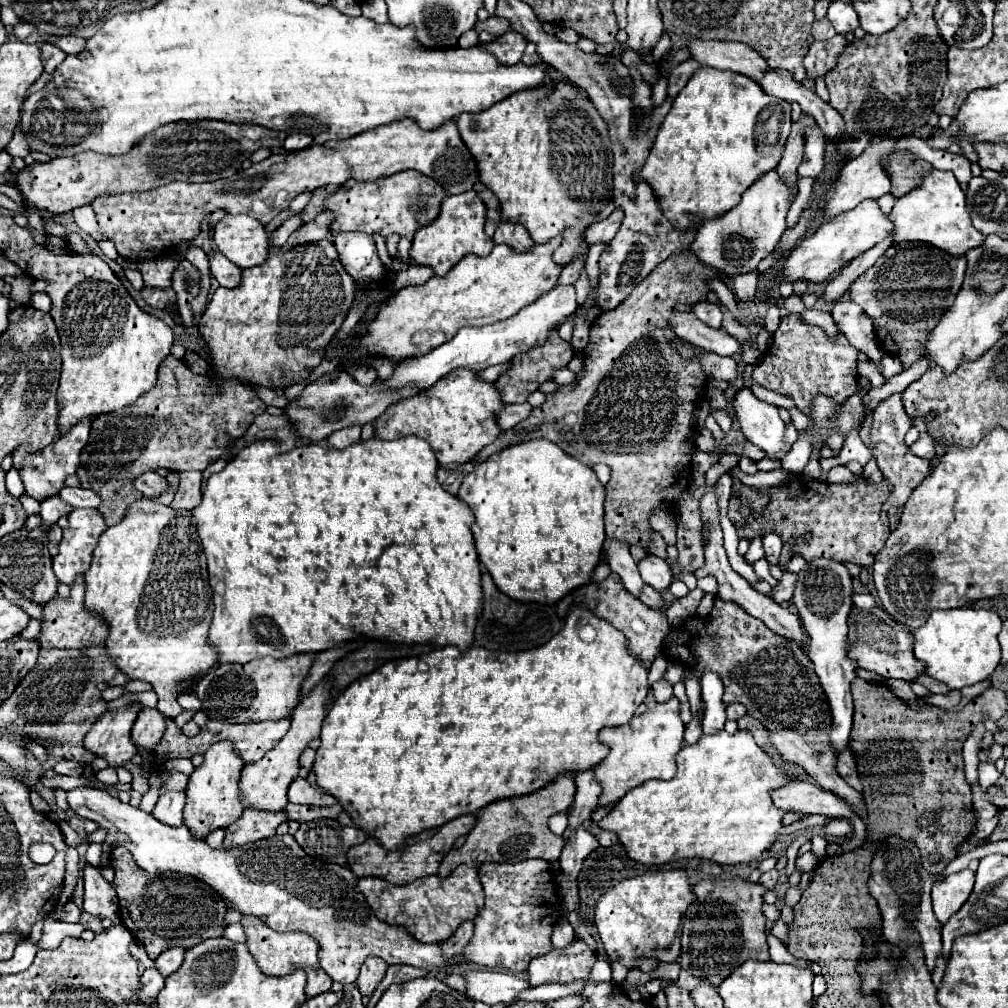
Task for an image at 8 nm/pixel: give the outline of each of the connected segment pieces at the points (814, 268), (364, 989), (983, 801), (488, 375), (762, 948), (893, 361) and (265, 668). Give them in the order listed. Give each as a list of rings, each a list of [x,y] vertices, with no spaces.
[[[862,201],[856,209],[850,209],[836,217],[832,223],[824,223],[816,233],[804,237],[800,245],[792,249],[792,253],[782,261],[778,271],[780,281],[812,281],[822,283],[834,271],[862,255],[864,251],[872,249],[880,241],[884,241],[892,233],[892,221],[880,211],[878,201]]]
[[[378,957],[366,959],[366,963],[364,963],[362,969],[360,969],[360,977],[358,977],[358,981],[356,981],[360,993],[370,997],[370,995],[374,993],[374,989],[378,987],[378,983],[384,979],[386,969],[388,969],[388,965],[386,965],[382,959],[378,959]]]
[[[980,785],[972,789],[972,795],[974,795],[974,813],[978,819],[992,819],[998,813],[998,809],[992,803],[988,803],[986,793],[982,791]]]
[[[502,363],[502,365],[496,365],[496,367],[488,367],[488,369],[484,369],[484,371],[478,373],[478,379],[494,383],[500,377],[500,373],[504,373],[508,367],[510,367],[510,363]]]
[[[704,879],[694,887],[696,903],[688,907],[682,925],[682,953],[678,959],[682,967],[678,985],[682,989],[696,989],[700,979],[718,987],[720,981],[732,975],[732,969],[738,969],[744,961],[770,959],[764,929],[766,917],[760,911],[764,891],[764,885],[742,879]]]
[[[884,355],[884,357],[882,357],[882,375],[884,375],[886,379],[898,375],[900,371],[902,371],[902,363],[900,363],[898,357],[892,357],[892,355]]]
[[[294,655],[284,661],[264,657],[246,665],[216,665],[196,683],[196,697],[202,701],[202,711],[216,721],[248,723],[284,719],[298,705],[298,693],[304,677],[308,675],[312,659],[314,655]]]

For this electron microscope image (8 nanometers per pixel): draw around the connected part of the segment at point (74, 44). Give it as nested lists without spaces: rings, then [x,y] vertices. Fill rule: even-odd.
[[[68,35],[68,37],[44,37],[44,41],[52,41],[58,49],[62,49],[64,53],[80,53],[82,49],[84,49],[84,45],[86,45],[86,39],[82,39],[82,37],[74,37],[74,35]]]

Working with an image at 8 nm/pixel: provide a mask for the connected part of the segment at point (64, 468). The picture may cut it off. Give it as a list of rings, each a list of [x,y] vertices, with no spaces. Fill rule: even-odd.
[[[84,419],[78,425],[72,427],[70,433],[58,437],[52,445],[44,447],[38,453],[28,453],[26,447],[18,447],[16,453],[12,453],[12,467],[20,473],[20,479],[24,483],[24,493],[36,501],[44,501],[48,497],[54,497],[60,493],[60,489],[64,487],[64,481],[68,475],[74,475],[76,469],[80,467],[80,451],[82,447],[88,443],[88,435],[90,435],[90,421],[92,419]]]

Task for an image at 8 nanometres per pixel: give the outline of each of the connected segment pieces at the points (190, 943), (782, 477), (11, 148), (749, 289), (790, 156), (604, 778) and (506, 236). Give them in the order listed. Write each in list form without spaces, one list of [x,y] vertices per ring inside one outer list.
[[[124,847],[112,851],[110,865],[116,871],[112,885],[120,899],[120,919],[132,937],[144,945],[150,959],[156,959],[166,949],[190,949],[204,939],[220,937],[224,933],[226,905],[206,883],[180,873],[150,875],[134,865],[134,859]]]
[[[734,467],[734,469],[730,469],[730,475],[736,477],[736,479],[740,479],[740,481],[744,481],[744,485],[761,489],[764,487],[782,485],[792,473],[788,473],[788,471],[784,471],[784,469],[776,469],[776,471],[758,471],[754,475],[744,475],[744,473],[738,471],[738,467]]]
[[[20,125],[16,127],[13,138],[6,147],[6,151],[12,157],[18,156],[23,159],[30,153],[28,141]]]
[[[752,271],[752,275],[738,275],[738,277],[730,279],[730,287],[732,287],[732,293],[736,295],[736,299],[740,299],[744,303],[754,301],[758,275],[760,275],[758,271]]]
[[[802,115],[802,119],[792,125],[792,133],[788,137],[782,161],[778,165],[778,173],[780,173],[780,177],[784,177],[784,181],[792,181],[792,177],[798,177],[796,169],[798,169],[798,165],[802,161],[802,155],[804,155],[802,129],[814,127],[814,125],[816,125],[816,121],[812,117],[808,117],[808,115]]]
[[[674,697],[672,701],[660,705],[656,703],[646,713],[636,715],[630,723],[616,729],[602,729],[598,733],[600,743],[610,747],[610,753],[604,761],[600,761],[592,771],[602,787],[598,807],[612,805],[624,797],[624,793],[632,787],[642,785],[648,779],[672,779],[676,773],[676,753],[682,749],[684,723],[678,715],[680,703]]]
[[[500,223],[496,233],[494,233],[494,243],[502,243],[508,245],[514,251],[528,251],[532,249],[532,239],[528,235],[528,231],[522,225],[514,225],[514,223]]]

